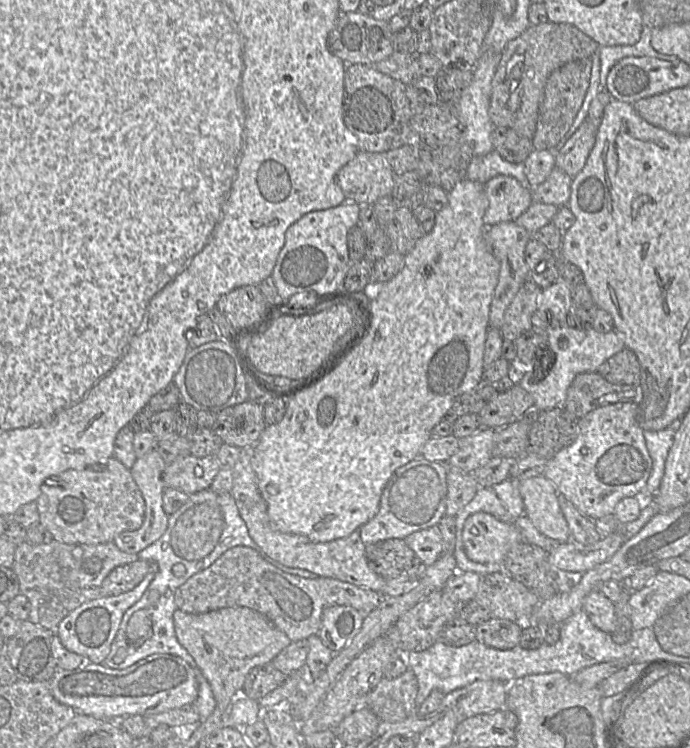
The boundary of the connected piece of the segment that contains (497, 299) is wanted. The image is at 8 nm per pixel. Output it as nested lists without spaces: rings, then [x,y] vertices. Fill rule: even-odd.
[[[506,221],[492,227],[486,227],[486,238],[500,264],[498,283],[490,306],[489,325],[490,327],[500,329],[506,309],[513,301],[522,284],[529,277],[529,268],[525,261],[525,248],[532,238],[532,234],[514,221]]]

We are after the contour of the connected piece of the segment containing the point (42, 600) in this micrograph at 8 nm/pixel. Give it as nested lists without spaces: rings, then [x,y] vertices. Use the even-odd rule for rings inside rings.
[[[55,539],[47,544],[23,542],[16,546],[13,571],[19,581],[20,594],[30,603],[28,620],[37,626],[56,631],[59,623],[80,605],[100,598],[100,587],[106,576],[117,566],[138,560],[138,555],[121,551],[114,543],[65,544]]]

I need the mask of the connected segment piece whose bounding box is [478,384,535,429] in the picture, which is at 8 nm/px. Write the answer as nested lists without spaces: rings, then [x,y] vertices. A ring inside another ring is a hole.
[[[516,384],[505,392],[499,392],[480,411],[481,428],[500,429],[521,419],[532,407],[535,405],[531,394]]]

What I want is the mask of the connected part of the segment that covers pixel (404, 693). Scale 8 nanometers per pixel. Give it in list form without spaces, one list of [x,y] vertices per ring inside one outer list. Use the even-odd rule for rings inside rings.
[[[412,669],[394,679],[383,678],[367,697],[367,707],[383,722],[401,722],[417,714],[417,678]]]

